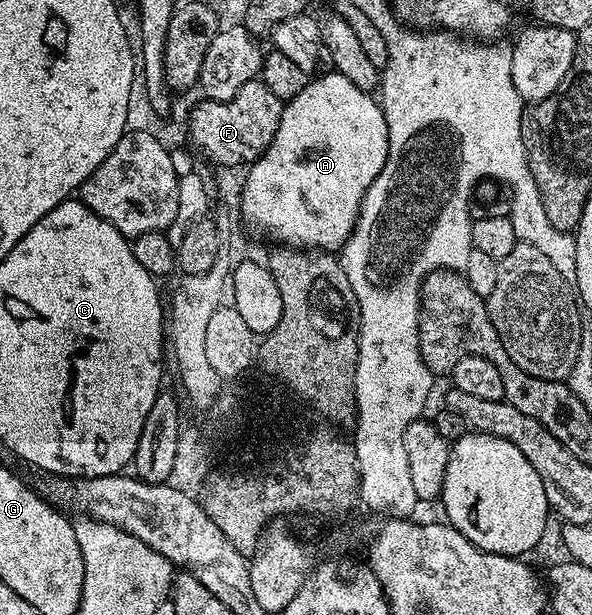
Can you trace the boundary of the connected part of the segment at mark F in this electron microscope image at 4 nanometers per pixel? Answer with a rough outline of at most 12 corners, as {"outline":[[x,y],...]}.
{"outline":[[259,80],[200,100],[188,134],[217,167],[256,162],[285,103]]}

